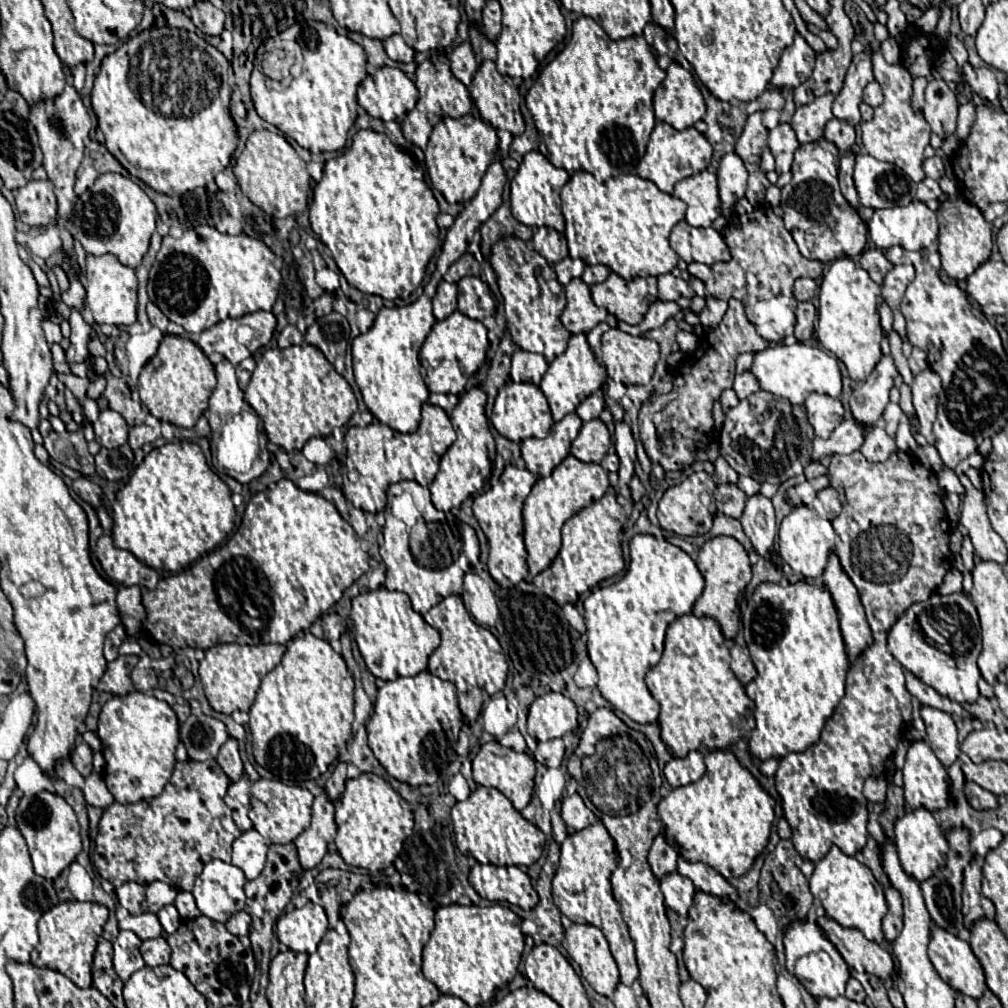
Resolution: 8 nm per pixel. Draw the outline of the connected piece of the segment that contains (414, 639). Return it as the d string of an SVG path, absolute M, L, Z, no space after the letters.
M385 586L375 592L355 596L351 620L355 624L355 642L363 654L363 660L373 676L381 680L415 676L427 670L427 660L441 642L437 630L411 608L409 596L403 592L391 592Z

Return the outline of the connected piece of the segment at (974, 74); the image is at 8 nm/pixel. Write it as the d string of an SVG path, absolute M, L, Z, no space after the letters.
M965 64L963 74L965 74L965 82L973 88L975 94L985 98L987 102L993 102L997 98L997 94L999 94L997 78L995 78L995 72L989 66L973 68L971 64Z

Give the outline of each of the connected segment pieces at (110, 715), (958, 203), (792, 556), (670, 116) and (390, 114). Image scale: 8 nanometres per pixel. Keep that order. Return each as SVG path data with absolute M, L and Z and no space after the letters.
M137 690L129 692L127 696L113 696L101 708L97 738L101 740L103 758L105 758L103 780L117 802L133 804L133 802L155 798L163 792L165 784L171 778L171 772L175 766L175 748L179 744L179 720L167 702L157 700L155 696L137 692Z
M961 196L943 200L937 208L937 220L939 220L937 248L941 254L941 266L951 280L965 280L969 274L975 272L977 266L981 266L989 258L993 244L993 232L991 232L993 224L983 218L977 206L973 206Z
M795 506L779 526L779 554L781 558L805 578L817 578L827 566L827 556L835 546L835 530L829 520L821 518L811 506Z
M671 62L665 80L653 94L655 118L671 124L677 130L693 126L705 114L703 94L689 70Z
M381 66L369 74L357 90L357 102L373 118L401 120L417 104L417 88L405 72L391 66Z

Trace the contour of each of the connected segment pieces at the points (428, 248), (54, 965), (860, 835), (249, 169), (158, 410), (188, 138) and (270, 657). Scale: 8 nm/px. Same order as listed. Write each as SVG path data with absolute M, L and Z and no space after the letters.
M359 130L349 150L325 162L323 178L313 188L308 212L311 230L331 250L347 282L365 294L379 294L387 300L409 298L423 282L427 264L440 246L439 227L435 224L439 204L423 178L423 170L389 136L375 130Z
M61 902L49 908L39 920L39 944L31 952L31 964L65 974L79 988L91 986L91 964L97 938L103 932L109 910L95 902Z
M875 642L861 654L861 658L851 662L845 696L833 716L825 722L819 742L809 746L805 752L791 752L779 760L775 786L783 798L785 818L793 830L793 846L803 858L819 862L829 852L831 844L839 846L841 852L849 856L863 850L867 844L867 798L863 796L863 782L869 776L885 774L885 760L895 752L901 730L911 724L911 712L911 694L905 688L901 664L887 652L885 642Z
M269 130L253 132L247 138L245 150L237 158L233 172L243 194L269 216L275 218L297 216L307 208L311 176L307 174L305 162L297 156L293 146L281 134L273 134Z
M165 334L157 354L143 366L139 374L139 396L155 418L167 420L181 428L193 428L197 418L207 410L215 384L217 378L213 364L197 344L185 336Z
M151 26L139 36L129 38L113 54L103 58L101 72L97 74L91 92L93 110L109 152L133 176L157 192L175 196L195 188L205 188L217 172L229 166L239 140L237 126L229 114L231 88L223 80L225 70L221 70L227 66L229 62L219 50L189 30Z
M217 644L205 650L205 658L199 666L199 678L203 682L203 692L213 710L231 714L233 710L247 712L255 702L255 692L261 684L261 678L271 672L283 658L283 644Z

